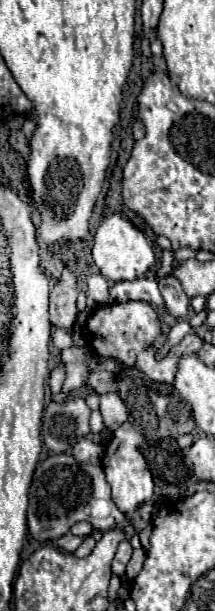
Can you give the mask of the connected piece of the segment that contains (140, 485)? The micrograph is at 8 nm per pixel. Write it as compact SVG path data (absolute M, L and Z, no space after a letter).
M124 422L120 428L114 430L112 442L108 444L106 454L102 458L106 480L108 480L108 484L112 488L112 500L118 506L118 510L124 512L124 514L132 514L140 504L150 500L152 494L154 494L152 474L148 470L148 464L146 464L142 452L140 452L142 442L144 442L144 436L140 436L136 432L136 428L132 428L130 422Z

